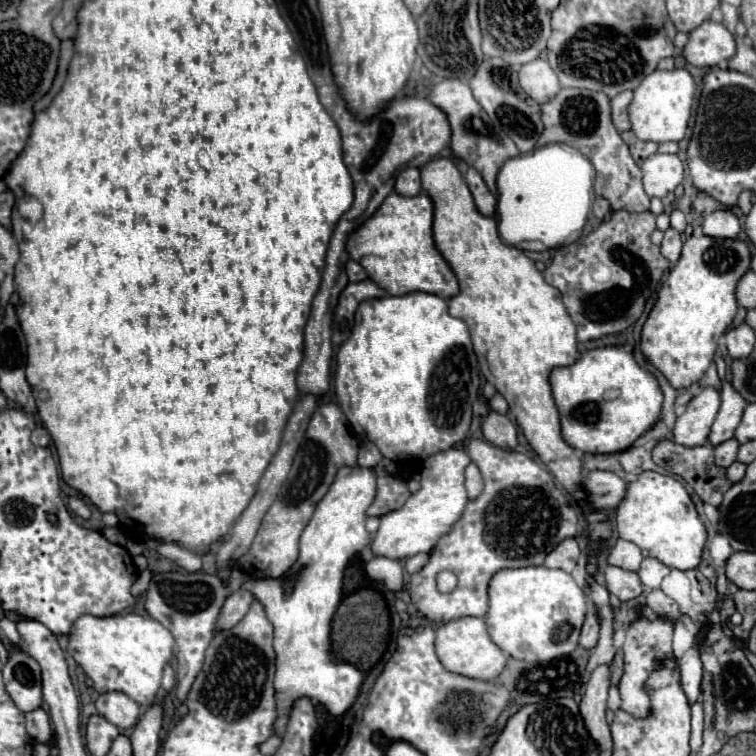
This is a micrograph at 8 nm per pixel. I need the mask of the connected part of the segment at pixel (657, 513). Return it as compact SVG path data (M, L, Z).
M657 472L639 474L639 478L629 484L627 496L617 508L615 522L619 538L637 544L643 550L643 556L653 556L665 566L677 570L691 570L701 562L707 528L701 522L685 486L673 476Z

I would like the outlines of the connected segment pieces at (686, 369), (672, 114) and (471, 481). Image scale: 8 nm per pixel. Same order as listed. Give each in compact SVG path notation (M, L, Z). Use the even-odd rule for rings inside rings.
M689 236L679 262L661 284L657 302L641 332L641 350L675 390L691 388L713 362L717 342L737 314L735 288L749 270L751 250L739 238Z
M685 68L675 70L655 70L649 76L641 80L641 84L635 88L633 102L629 106L629 118L631 118L631 130L641 140L651 142L679 142L683 140L687 132L687 124L691 118L691 104L695 94L695 80Z
M473 462L465 470L465 486L467 486L467 492L469 492L469 498L471 500L475 500L481 494L481 490L483 490L481 472L479 472L479 468Z

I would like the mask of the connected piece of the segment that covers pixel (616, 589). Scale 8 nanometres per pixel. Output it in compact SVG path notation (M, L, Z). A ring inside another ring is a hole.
M607 566L603 570L603 576L605 576L605 584L607 584L609 592L615 594L623 602L641 596L643 590L645 590L637 572L623 570L623 568L617 568L617 566Z

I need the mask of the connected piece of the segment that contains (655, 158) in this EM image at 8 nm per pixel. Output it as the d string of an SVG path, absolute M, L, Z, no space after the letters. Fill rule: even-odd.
M657 152L657 154L649 156L643 162L641 170L643 170L643 186L645 186L645 192L649 196L655 196L655 198L663 198L667 192L673 192L681 184L681 180L683 180L683 162L681 162L681 158L677 154L659 154Z

